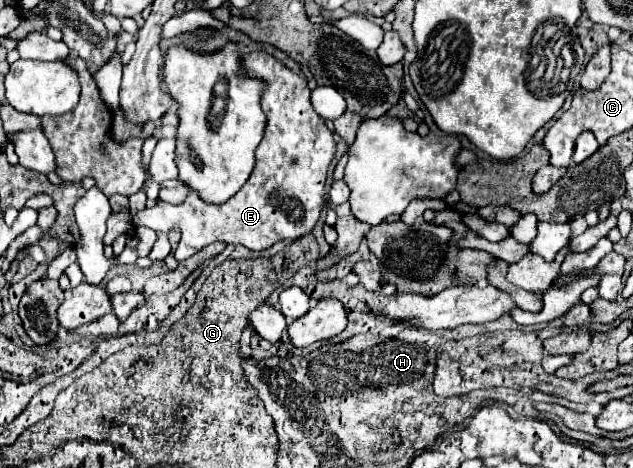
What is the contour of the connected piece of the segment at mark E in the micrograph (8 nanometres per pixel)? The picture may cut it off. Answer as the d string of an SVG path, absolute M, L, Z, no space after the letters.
M266 51L246 55L244 69L248 69L248 75L266 79L270 85L262 95L262 109L268 117L264 139L256 151L256 167L244 187L220 205L206 203L198 191L192 191L182 205L170 205L158 199L154 207L146 207L134 215L134 225L146 225L164 233L172 227L182 231L182 239L174 253L178 261L192 257L214 241L262 251L280 239L298 239L312 231L324 207L324 181L336 143L324 119L312 109L308 81Z

